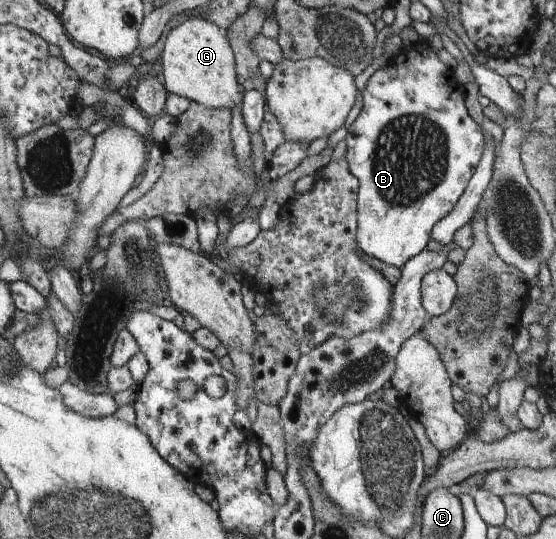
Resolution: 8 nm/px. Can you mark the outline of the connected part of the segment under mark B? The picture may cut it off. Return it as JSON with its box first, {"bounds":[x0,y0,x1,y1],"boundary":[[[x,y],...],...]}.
{"bounds":[343,41,484,269],"boundary":[[[428,41],[416,42],[406,49],[394,54],[388,63],[377,70],[367,81],[363,93],[362,110],[355,121],[347,130],[346,145],[347,151],[343,156],[348,162],[350,173],[357,177],[359,181],[359,192],[357,193],[357,244],[366,255],[376,257],[401,269],[405,263],[426,249],[426,245],[431,238],[431,231],[434,224],[446,217],[450,210],[458,203],[460,196],[464,193],[470,178],[474,175],[477,163],[483,156],[484,135],[481,126],[478,125],[468,114],[468,109],[464,104],[466,99],[465,85],[460,85],[454,77],[454,69],[446,66],[439,58]]]}

